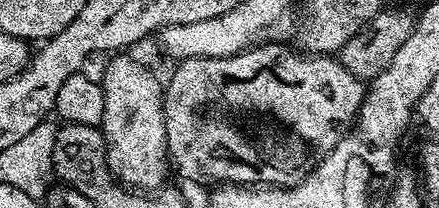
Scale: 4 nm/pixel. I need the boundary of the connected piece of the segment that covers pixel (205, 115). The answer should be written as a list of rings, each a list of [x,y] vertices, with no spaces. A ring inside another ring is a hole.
[[[262,43],[233,57],[192,57],[176,62],[177,70],[163,85],[163,119],[169,161],[179,176],[205,183],[205,155],[211,153],[217,153],[217,159],[227,153],[245,161],[265,161],[279,167],[295,165],[309,157],[312,167],[341,142],[343,134],[356,121],[365,98],[362,78],[351,75],[336,56],[296,53],[287,46]]]

